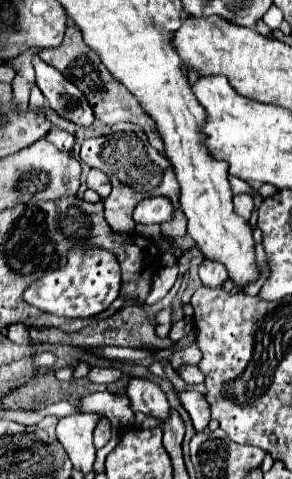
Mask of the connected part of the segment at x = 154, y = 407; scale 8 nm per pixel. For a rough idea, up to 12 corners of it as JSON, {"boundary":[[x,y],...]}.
{"boundary":[[129,379],[127,397],[135,413],[161,425],[171,407],[153,381]]}

